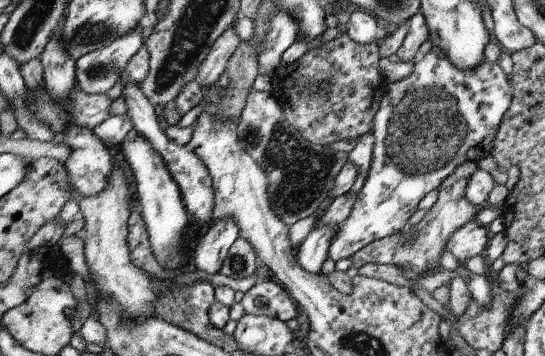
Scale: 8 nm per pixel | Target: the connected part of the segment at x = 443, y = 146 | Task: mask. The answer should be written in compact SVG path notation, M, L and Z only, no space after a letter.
M437 47L415 63L410 76L389 84L373 121L375 142L368 176L349 216L342 222L341 231L329 245L328 257L335 262L351 258L369 243L407 229L414 221L412 214L415 214L417 205L426 194L438 189L443 179L461 163L477 162L490 154L503 115L511 104L512 92L509 76L496 62L484 60L476 69L462 71L451 65L446 54Z

